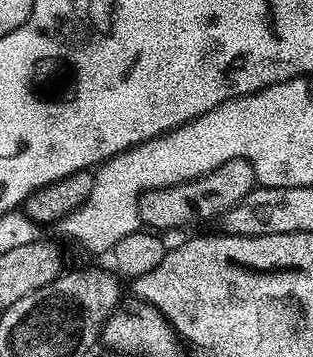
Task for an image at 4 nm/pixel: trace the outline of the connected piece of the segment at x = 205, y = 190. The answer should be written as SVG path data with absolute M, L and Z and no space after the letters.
M237 158L228 160L228 164L220 164L212 172L200 176L191 182L185 182L179 186L169 186L159 190L149 190L138 201L138 215L142 226L154 232L167 232L177 226L198 226L201 222L210 222L221 219L236 204L248 196L256 185L252 164Z

